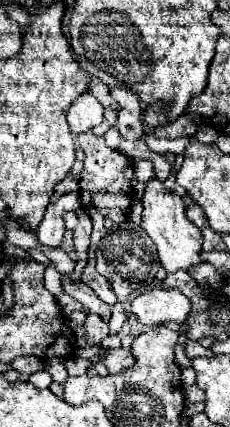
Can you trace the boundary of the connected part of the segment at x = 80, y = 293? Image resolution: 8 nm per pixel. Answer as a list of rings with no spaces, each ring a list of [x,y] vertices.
[[[62,276],[62,280],[64,280],[64,288],[66,288],[66,292],[68,292],[72,298],[80,300],[90,312],[98,314],[104,322],[110,322],[110,318],[112,318],[112,310],[110,310],[110,306],[104,304],[104,302],[102,302],[102,300],[88,288],[88,286],[84,286],[84,284],[74,284],[74,282],[68,280],[68,276]]]

